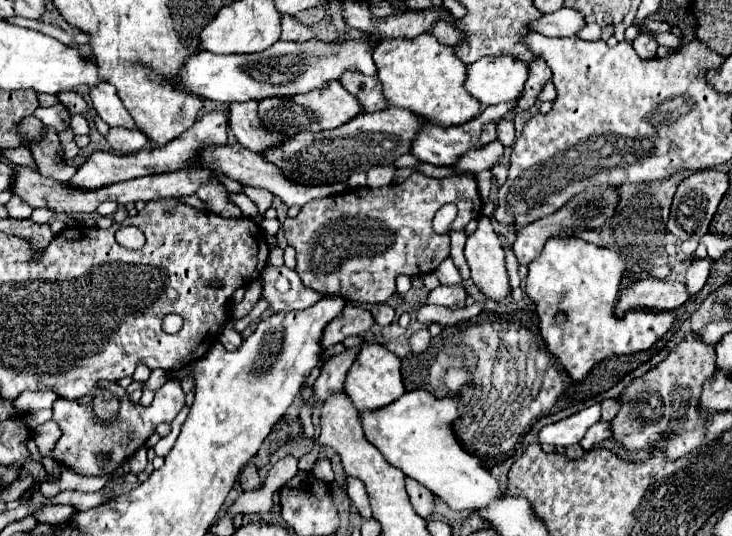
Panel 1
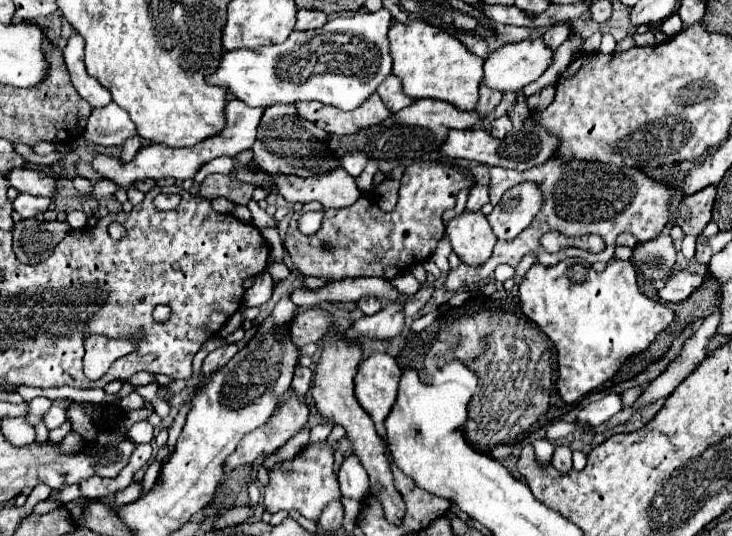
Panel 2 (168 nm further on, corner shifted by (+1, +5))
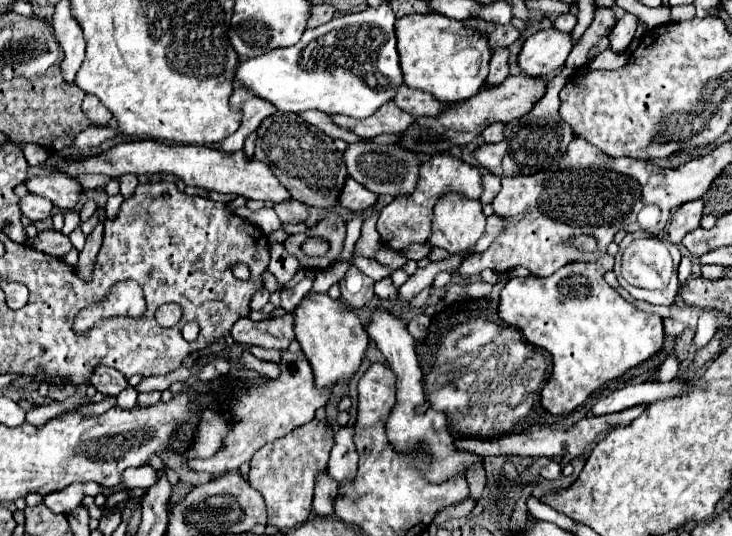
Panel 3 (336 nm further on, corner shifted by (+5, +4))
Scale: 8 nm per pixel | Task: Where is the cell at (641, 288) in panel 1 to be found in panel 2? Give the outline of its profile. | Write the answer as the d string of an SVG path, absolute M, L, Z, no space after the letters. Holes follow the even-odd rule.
M677 271L667 283L665 287L657 293L661 301L667 303L681 303L683 299L687 299L697 287L701 287L705 281L703 275L699 273L689 273L689 271Z

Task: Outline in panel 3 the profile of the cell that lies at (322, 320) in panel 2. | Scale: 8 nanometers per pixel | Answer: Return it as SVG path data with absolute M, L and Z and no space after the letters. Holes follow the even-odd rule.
M285 314L281 318L271 318L263 322L241 318L233 324L231 334L241 344L255 344L261 348L287 350L295 338L293 328L295 328L293 314Z

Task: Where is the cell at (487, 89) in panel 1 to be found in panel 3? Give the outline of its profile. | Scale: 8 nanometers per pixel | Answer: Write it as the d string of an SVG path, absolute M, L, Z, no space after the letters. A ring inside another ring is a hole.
M555 28L531 34L517 56L517 66L527 76L545 76L561 68L573 48L571 34L557 32Z

